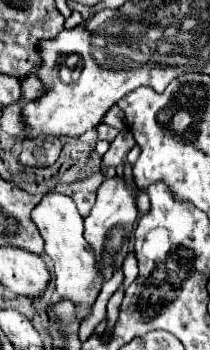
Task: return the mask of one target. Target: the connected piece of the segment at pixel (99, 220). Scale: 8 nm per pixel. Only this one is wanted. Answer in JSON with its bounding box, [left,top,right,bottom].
[84,176,138,278]

